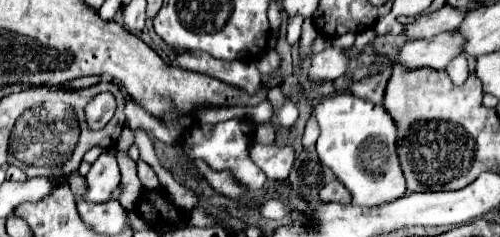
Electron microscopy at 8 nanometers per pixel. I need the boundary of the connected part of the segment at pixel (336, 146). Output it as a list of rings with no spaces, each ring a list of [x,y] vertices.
[[[342,93],[314,105],[312,113],[320,129],[316,153],[350,191],[354,205],[382,205],[406,193],[406,179],[398,167],[396,127],[382,105]]]

